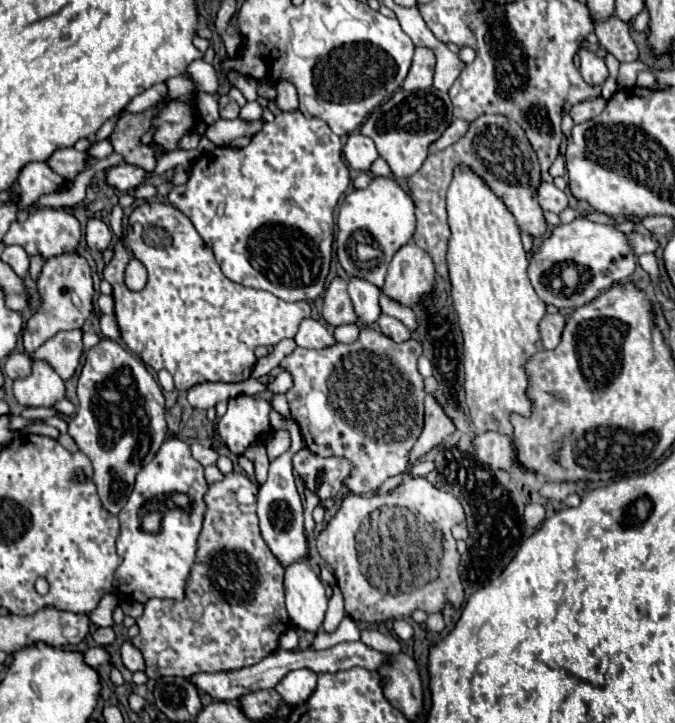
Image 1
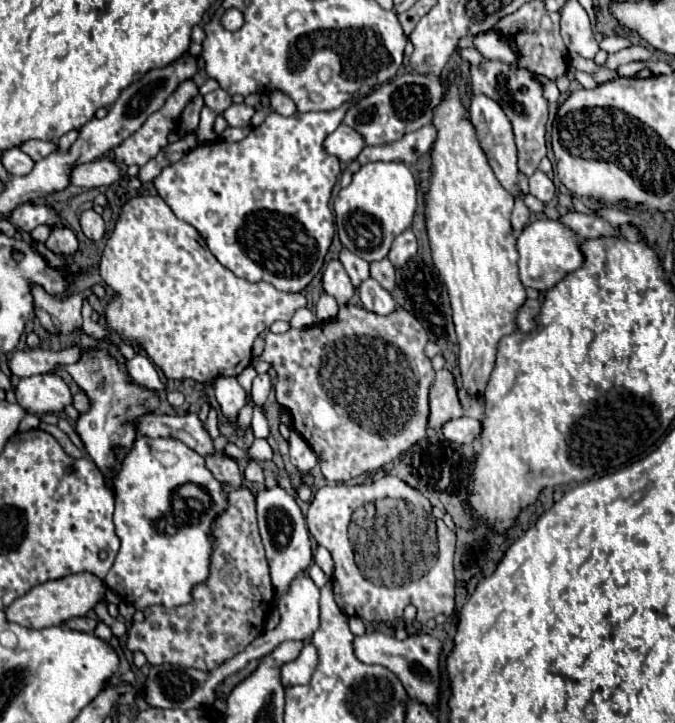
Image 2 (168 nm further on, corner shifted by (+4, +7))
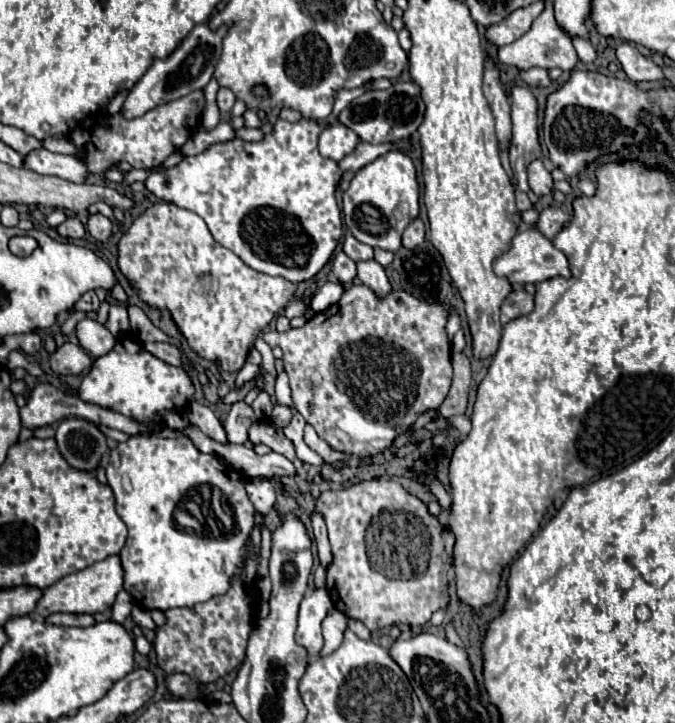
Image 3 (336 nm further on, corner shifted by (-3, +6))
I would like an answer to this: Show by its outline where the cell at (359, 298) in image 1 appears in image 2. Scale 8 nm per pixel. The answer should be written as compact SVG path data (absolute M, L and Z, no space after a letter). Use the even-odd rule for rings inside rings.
M345 247L341 249L339 261L345 265L345 269L347 269L347 273L349 273L349 277L351 277L355 287L359 287L359 281L369 277L369 263L363 261L359 255L351 253L349 249L345 249Z

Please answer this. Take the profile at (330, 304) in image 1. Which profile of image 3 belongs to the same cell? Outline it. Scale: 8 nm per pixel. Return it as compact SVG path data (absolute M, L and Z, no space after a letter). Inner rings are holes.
M338 252L332 264L332 272L340 284L350 284L356 278L356 264L344 252Z

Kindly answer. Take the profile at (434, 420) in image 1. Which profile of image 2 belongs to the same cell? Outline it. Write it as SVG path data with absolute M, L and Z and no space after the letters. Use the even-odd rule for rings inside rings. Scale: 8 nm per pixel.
M449 369L437 371L435 385L431 387L431 415L429 415L429 427L437 429L445 421L461 417L463 407L457 397L455 387L455 375Z

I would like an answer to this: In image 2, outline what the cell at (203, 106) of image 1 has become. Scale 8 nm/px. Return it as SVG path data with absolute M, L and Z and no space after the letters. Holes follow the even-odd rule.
M203 107L199 127L195 129L197 143L209 143L209 141L215 141L215 139L219 137L219 135L213 131L213 123L215 123L215 113L211 113L211 109Z

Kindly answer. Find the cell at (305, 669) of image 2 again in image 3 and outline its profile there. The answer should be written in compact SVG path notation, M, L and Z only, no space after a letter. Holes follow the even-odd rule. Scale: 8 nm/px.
M332 610L332 612L328 612L326 620L322 622L324 648L322 648L320 656L328 656L328 654L332 654L332 652L342 644L342 636L344 636L346 626L348 626L348 618L346 618L340 610Z

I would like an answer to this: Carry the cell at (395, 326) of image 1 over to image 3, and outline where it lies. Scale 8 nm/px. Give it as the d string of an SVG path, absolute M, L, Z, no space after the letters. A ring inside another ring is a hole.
M376 260L358 262L358 278L362 280L364 286L374 290L374 294L378 294L380 298L390 294L390 290L392 290L392 284L390 284L384 268Z

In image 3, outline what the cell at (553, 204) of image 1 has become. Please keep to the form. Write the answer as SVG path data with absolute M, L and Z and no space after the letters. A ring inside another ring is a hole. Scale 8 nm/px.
M534 160L528 166L528 182L530 182L532 192L538 196L548 196L554 192L554 180L552 180L550 172L542 166L540 160Z

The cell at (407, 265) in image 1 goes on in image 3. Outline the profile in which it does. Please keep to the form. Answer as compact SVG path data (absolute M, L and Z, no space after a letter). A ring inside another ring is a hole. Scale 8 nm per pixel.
M416 218L414 222L408 224L408 228L402 234L402 246L412 250L416 246L420 246L424 242L424 224L420 218Z

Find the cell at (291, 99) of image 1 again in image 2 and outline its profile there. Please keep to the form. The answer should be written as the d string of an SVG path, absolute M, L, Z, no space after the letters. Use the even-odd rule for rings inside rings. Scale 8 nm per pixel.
M273 91L273 93L269 93L269 97L271 97L271 109L277 111L279 115L285 115L287 117L287 115L293 115L297 111L295 103L285 93Z

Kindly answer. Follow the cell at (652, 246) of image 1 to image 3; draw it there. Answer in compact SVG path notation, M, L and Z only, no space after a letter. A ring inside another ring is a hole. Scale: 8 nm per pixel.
M546 208L540 212L540 220L538 220L538 230L546 236L546 238L554 238L568 222L570 222L570 214L560 210L560 208Z

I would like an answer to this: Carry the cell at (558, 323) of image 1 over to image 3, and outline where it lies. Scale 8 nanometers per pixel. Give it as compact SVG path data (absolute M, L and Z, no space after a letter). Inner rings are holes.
M514 290L502 304L502 324L508 324L516 318L522 318L534 310L534 296L528 294L526 290Z

